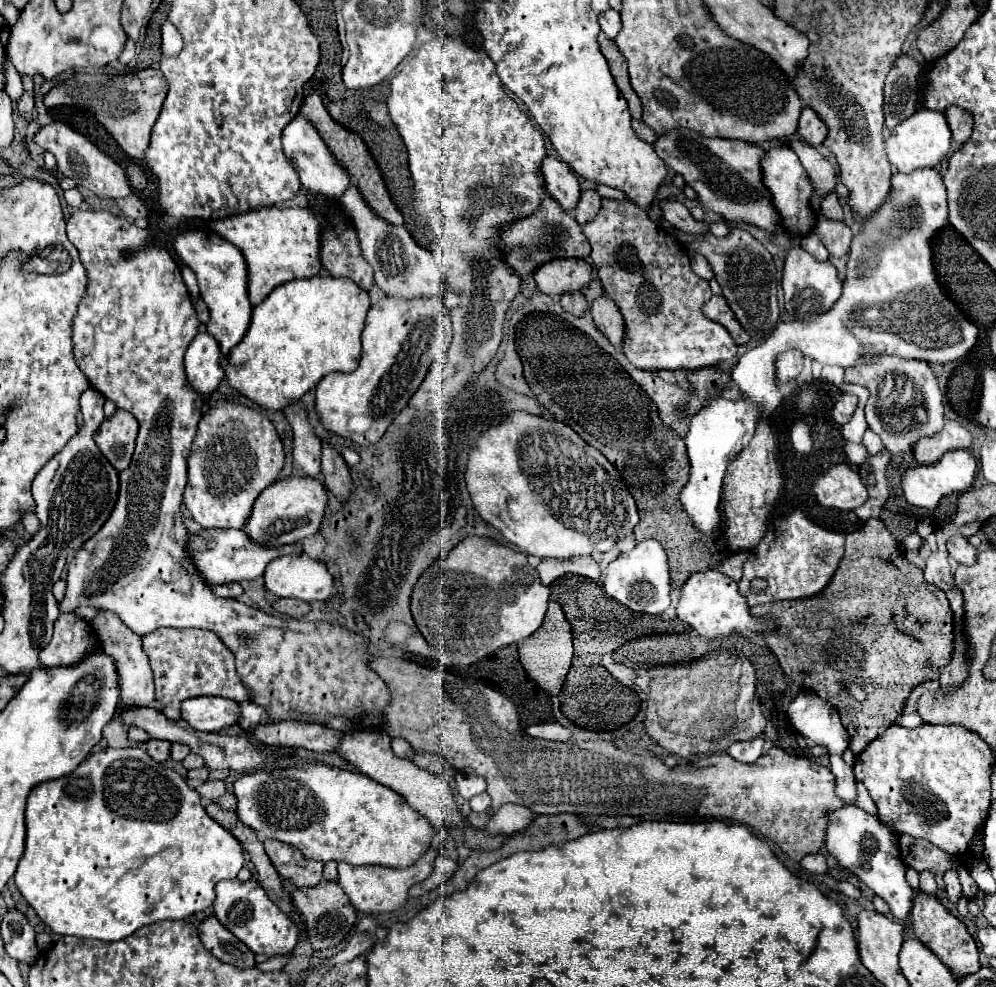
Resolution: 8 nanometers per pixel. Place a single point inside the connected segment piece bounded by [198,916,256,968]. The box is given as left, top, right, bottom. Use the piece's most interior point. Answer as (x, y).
(223, 944)

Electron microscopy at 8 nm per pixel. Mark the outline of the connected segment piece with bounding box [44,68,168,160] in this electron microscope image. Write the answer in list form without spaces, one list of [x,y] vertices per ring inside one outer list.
[[[146,68],[122,76],[108,76],[100,72],[92,72],[92,74],[78,72],[70,76],[66,82],[52,88],[44,98],[44,104],[46,106],[70,104],[70,106],[90,108],[90,112],[114,136],[120,148],[128,156],[142,160],[150,142],[152,126],[156,124],[156,118],[162,110],[166,92],[168,92],[168,84],[164,74],[158,68]]]

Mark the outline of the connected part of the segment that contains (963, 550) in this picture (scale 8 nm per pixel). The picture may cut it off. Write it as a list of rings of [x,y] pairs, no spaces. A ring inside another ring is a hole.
[[[952,536],[946,542],[946,548],[948,548],[948,554],[960,564],[972,566],[976,562],[976,548],[968,542],[966,536]]]

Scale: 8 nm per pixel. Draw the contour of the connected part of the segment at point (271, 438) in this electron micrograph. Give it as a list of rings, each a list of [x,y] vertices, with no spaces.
[[[218,402],[202,416],[194,436],[184,504],[204,528],[244,528],[254,500],[264,488],[276,482],[282,464],[284,448],[268,418],[240,404]]]

